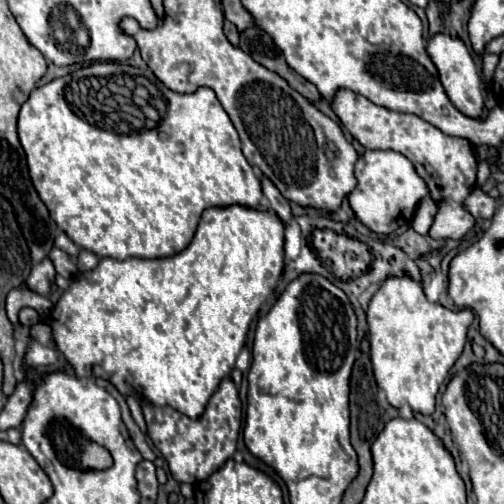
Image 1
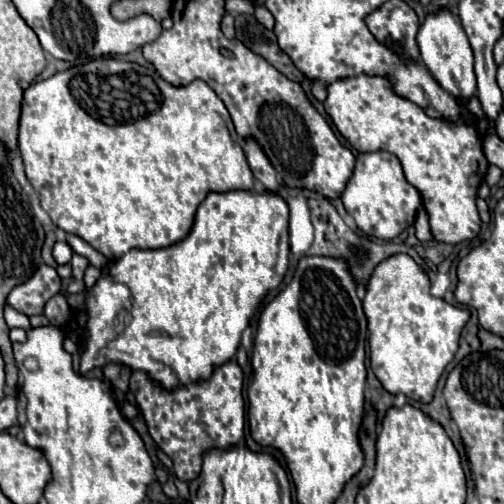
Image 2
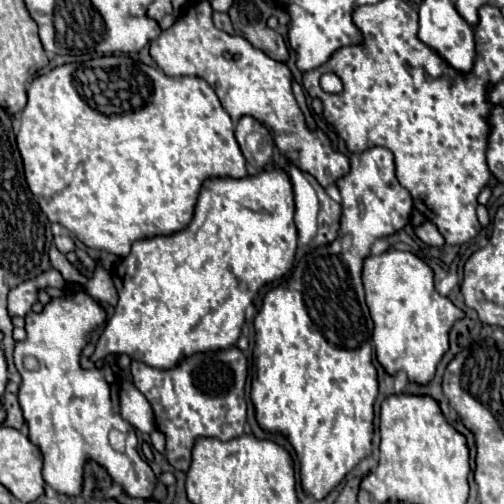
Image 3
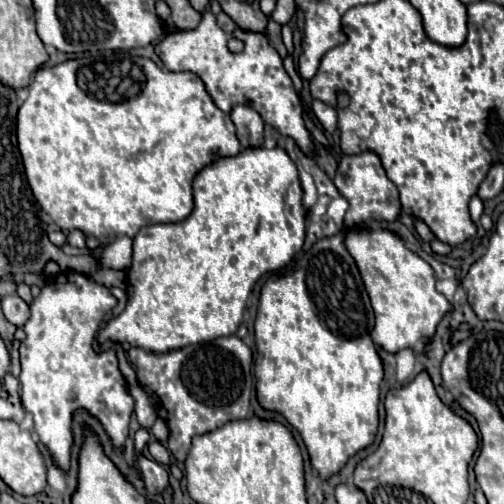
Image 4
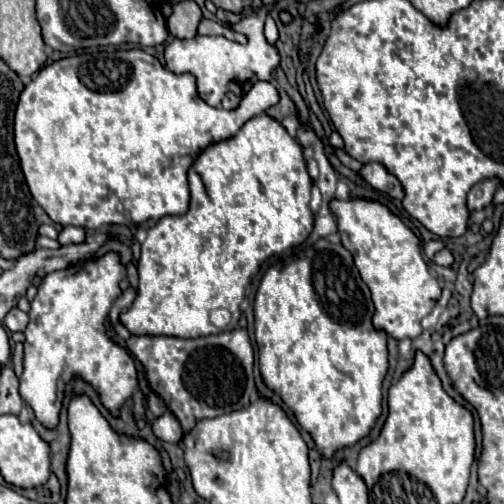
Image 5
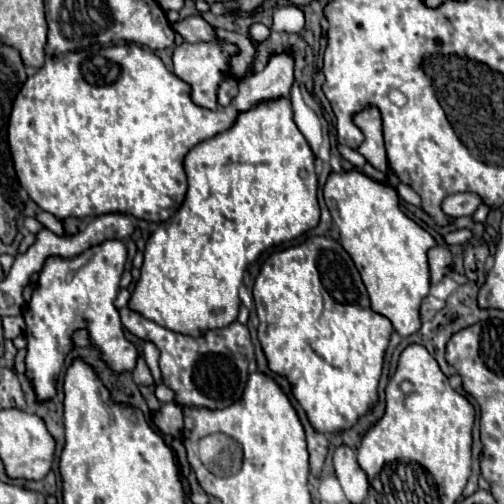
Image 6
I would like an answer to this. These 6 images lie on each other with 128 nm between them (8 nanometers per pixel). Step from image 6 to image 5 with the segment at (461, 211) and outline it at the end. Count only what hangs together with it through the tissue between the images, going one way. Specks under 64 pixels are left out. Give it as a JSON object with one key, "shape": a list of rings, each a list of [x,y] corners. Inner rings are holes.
{"shape":[[[492,178],[492,180],[484,180],[480,184],[476,184],[470,192],[468,192],[468,208],[470,210],[480,210],[484,206],[488,206],[492,202],[492,196],[498,188],[500,180]]]}

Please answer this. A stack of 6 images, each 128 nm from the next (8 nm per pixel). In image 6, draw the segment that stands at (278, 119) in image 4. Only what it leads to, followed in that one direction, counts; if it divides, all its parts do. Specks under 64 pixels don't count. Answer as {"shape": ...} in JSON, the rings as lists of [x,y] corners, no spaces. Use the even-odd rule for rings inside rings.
{"shape":[[[252,24],[250,26],[250,38],[254,38],[254,42],[264,42],[270,36],[270,28],[264,24]],[[220,38],[214,42],[198,42],[198,44],[182,42],[180,46],[174,48],[174,54],[172,54],[174,74],[192,86],[192,100],[198,106],[208,108],[208,110],[216,110],[218,108],[218,102],[216,102],[218,86],[228,78],[230,58],[234,54],[238,54],[238,46],[230,44],[226,40],[220,40]]]}

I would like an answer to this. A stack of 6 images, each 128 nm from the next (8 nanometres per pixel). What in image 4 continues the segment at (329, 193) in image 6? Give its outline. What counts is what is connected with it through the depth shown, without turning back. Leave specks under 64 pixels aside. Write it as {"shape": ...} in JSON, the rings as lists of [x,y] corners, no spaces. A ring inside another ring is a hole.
{"shape":[[[370,228],[352,230],[346,236],[346,248],[348,248],[348,252],[352,254],[352,258],[358,264],[364,288],[366,288],[366,292],[370,296],[370,304],[372,304],[372,310],[374,310],[374,316],[376,316],[376,326],[374,326],[374,330],[370,334],[374,344],[378,344],[382,350],[386,350],[390,354],[396,354],[396,352],[400,352],[404,348],[414,348],[420,338],[424,338],[426,342],[432,340],[440,320],[448,312],[452,312],[452,304],[434,286],[436,278],[434,278],[432,266],[428,262],[424,262],[418,254],[410,252],[404,246],[404,242],[400,238],[396,238],[388,230],[370,230]]]}

